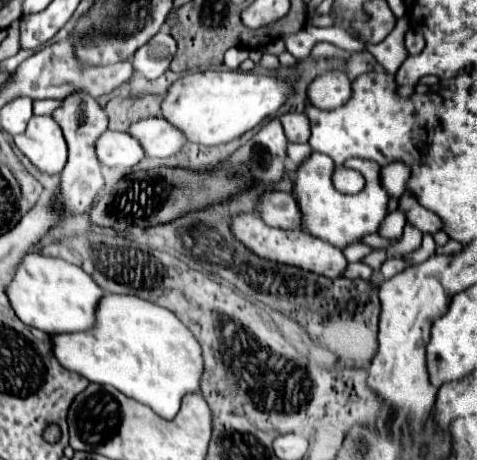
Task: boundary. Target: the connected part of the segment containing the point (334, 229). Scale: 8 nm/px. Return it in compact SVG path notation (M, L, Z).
M314 152L300 168L298 168L298 178L294 182L296 190L296 200L298 206L302 206L302 212L306 214L306 230L338 248L346 248L350 244L360 242L368 234L376 234L378 228L384 222L384 216L388 214L388 192L380 182L380 164L366 160L366 158L348 158L344 166L358 170L366 178L366 186L358 194L340 194L332 186L332 170L334 162L330 156Z

